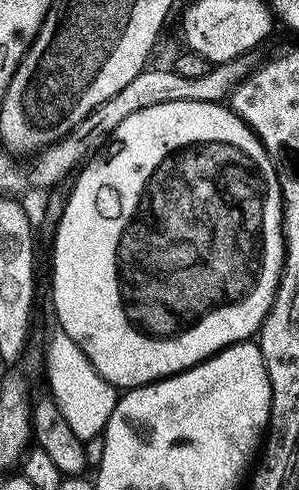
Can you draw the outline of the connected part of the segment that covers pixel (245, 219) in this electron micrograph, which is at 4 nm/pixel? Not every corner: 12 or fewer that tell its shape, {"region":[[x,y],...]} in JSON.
{"region":[[227,104],[117,124],[58,329],[128,391],[254,339],[283,193]]}

